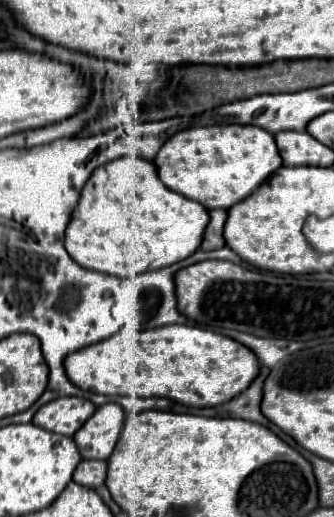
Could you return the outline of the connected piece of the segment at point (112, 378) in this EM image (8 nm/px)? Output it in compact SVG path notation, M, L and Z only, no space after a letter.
M171 324L171 326L149 330L136 326L124 326L111 338L91 344L89 348L83 348L75 354L69 354L65 370L69 380L75 382L75 386L89 392L99 392L105 396L139 396L139 398L161 396L185 406L209 408L209 406L225 404L235 396L239 396L243 390L247 390L251 382L259 376L261 364L251 348L243 346L233 338L227 338L223 334L203 330L197 326Z

